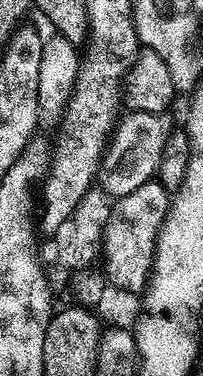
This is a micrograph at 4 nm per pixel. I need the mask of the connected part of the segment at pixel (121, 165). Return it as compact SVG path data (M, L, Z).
M143 110L127 111L118 118L107 148L103 150L103 160L99 162L97 174L98 188L103 188L111 199L129 195L129 191L137 191L141 183L152 180L158 174L161 155L173 132L173 126L162 120L165 119L160 114Z

